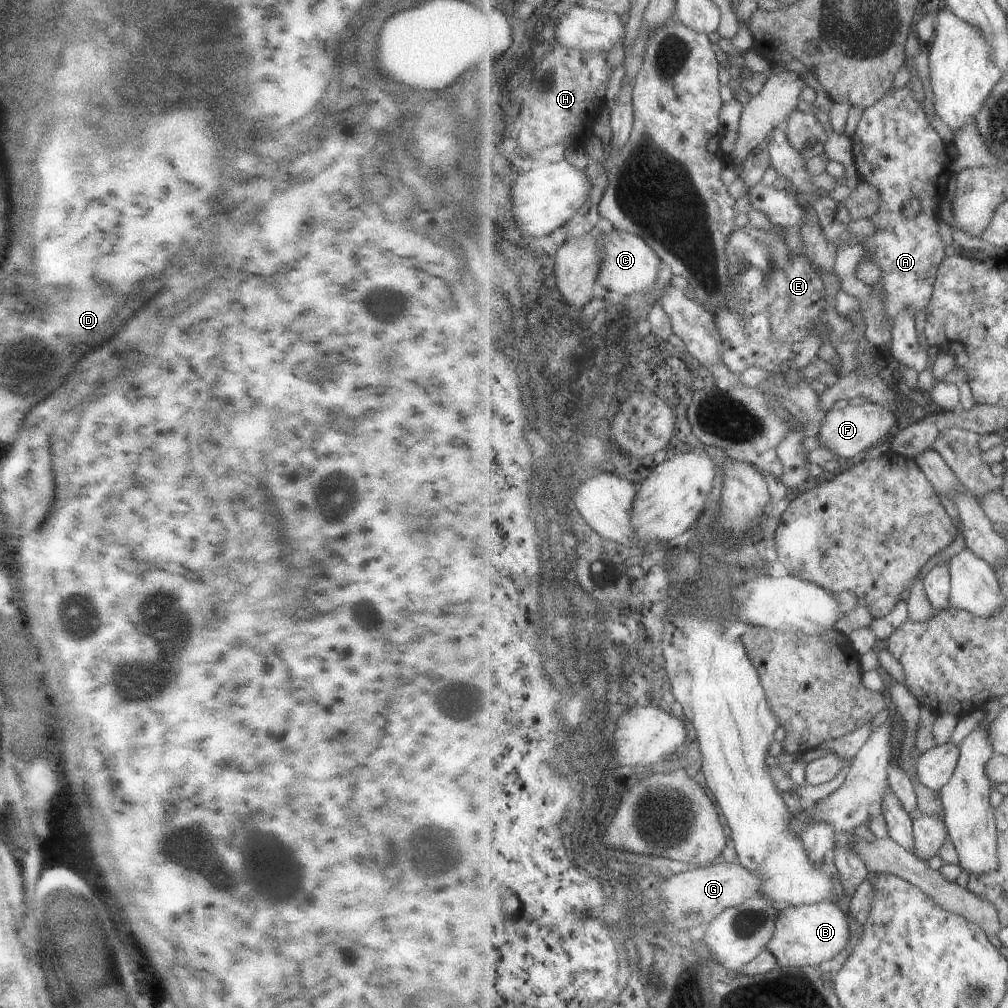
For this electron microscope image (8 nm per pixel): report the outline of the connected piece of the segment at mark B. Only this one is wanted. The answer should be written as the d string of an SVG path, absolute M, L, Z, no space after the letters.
M829 900L808 905L787 905L776 920L776 932L766 948L776 956L779 965L805 968L837 956L856 930L850 915Z

